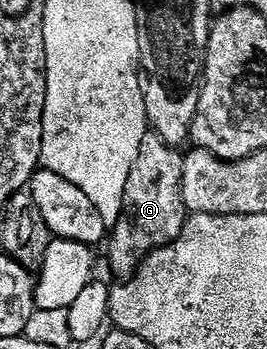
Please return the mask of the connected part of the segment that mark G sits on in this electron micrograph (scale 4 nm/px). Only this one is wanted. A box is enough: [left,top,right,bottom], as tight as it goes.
[105,134,189,278]

